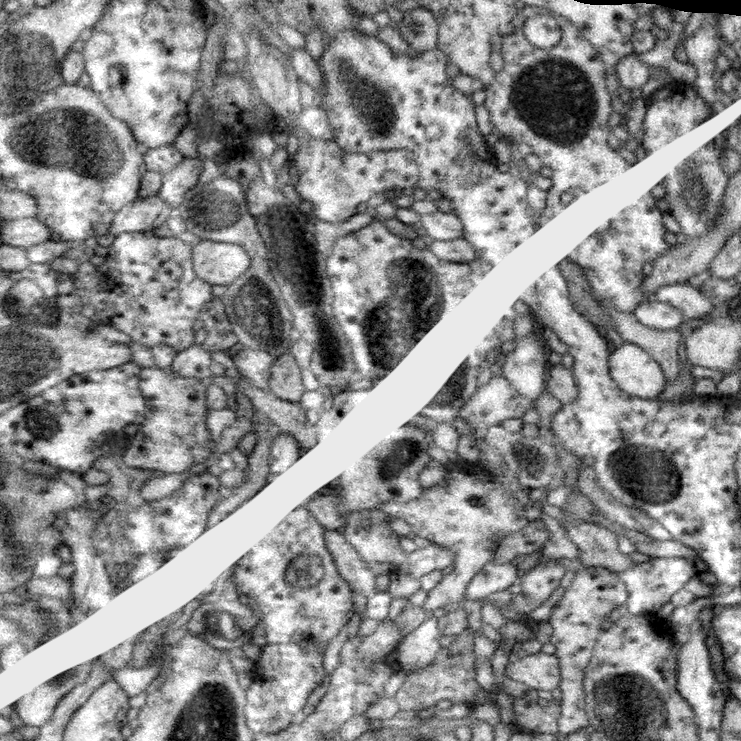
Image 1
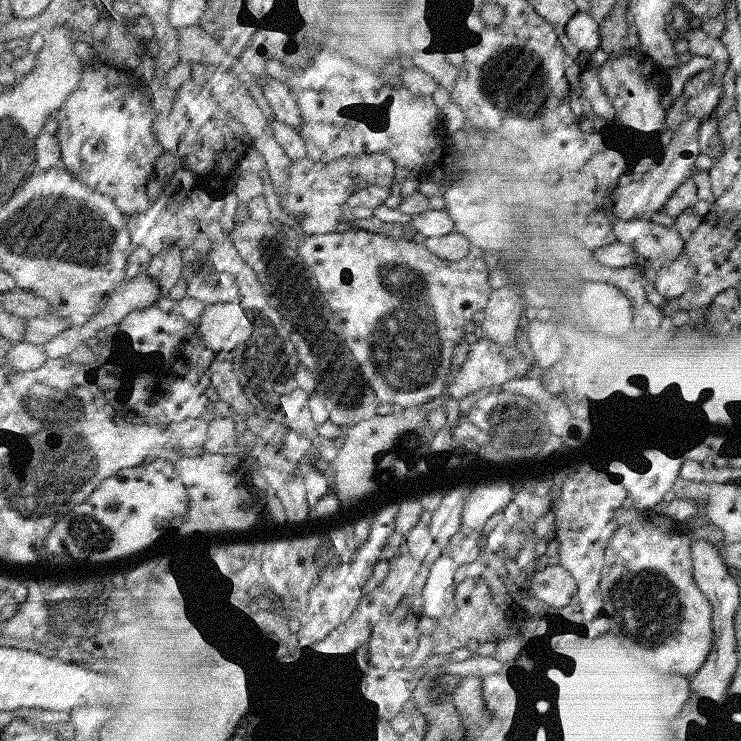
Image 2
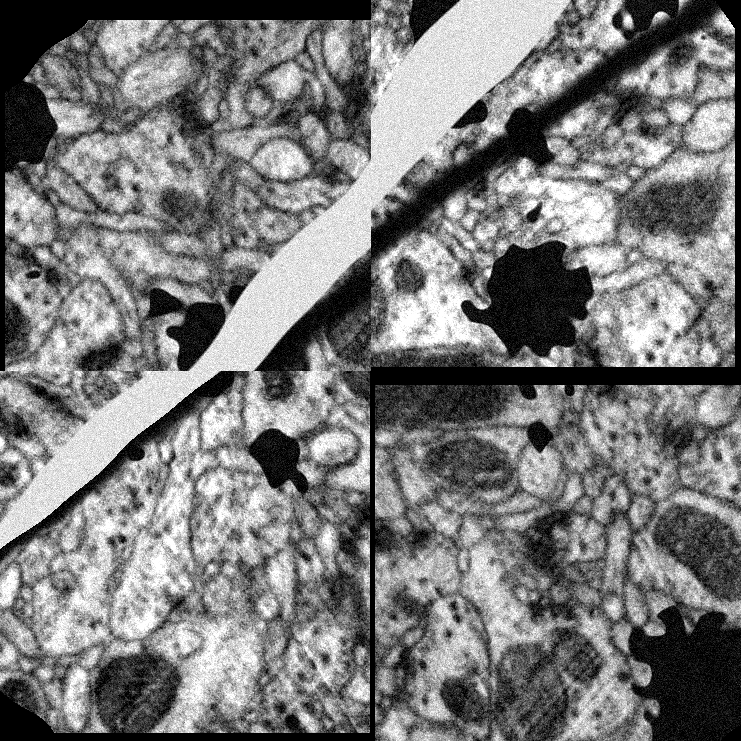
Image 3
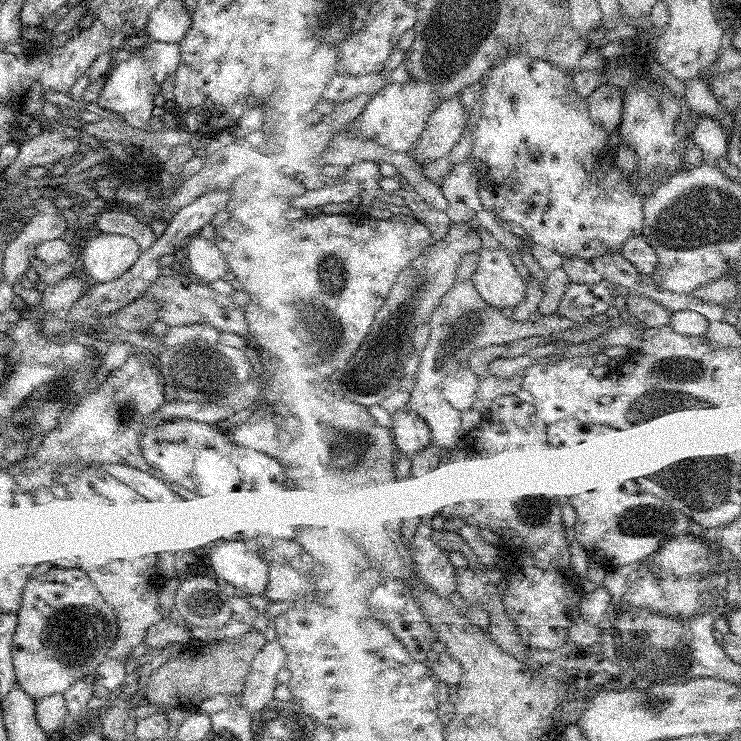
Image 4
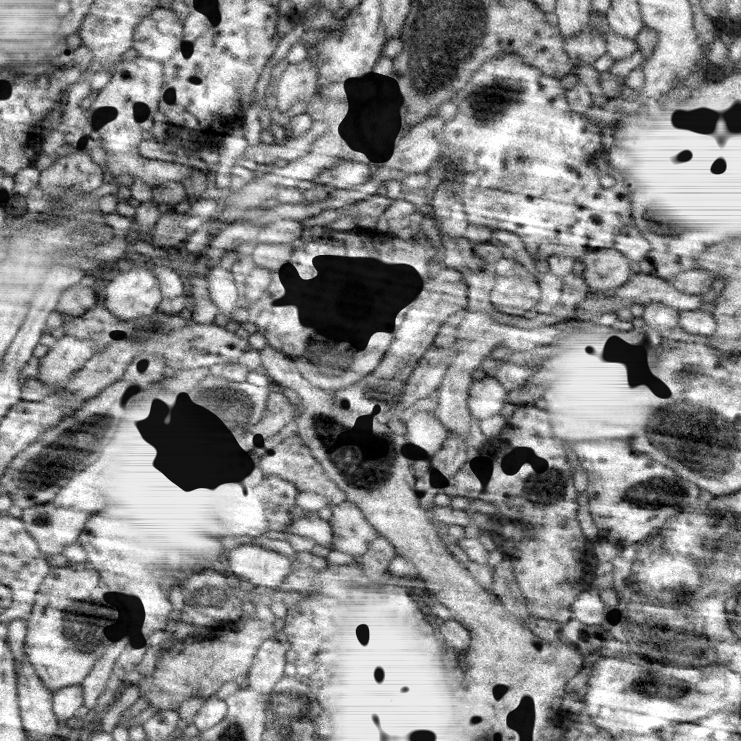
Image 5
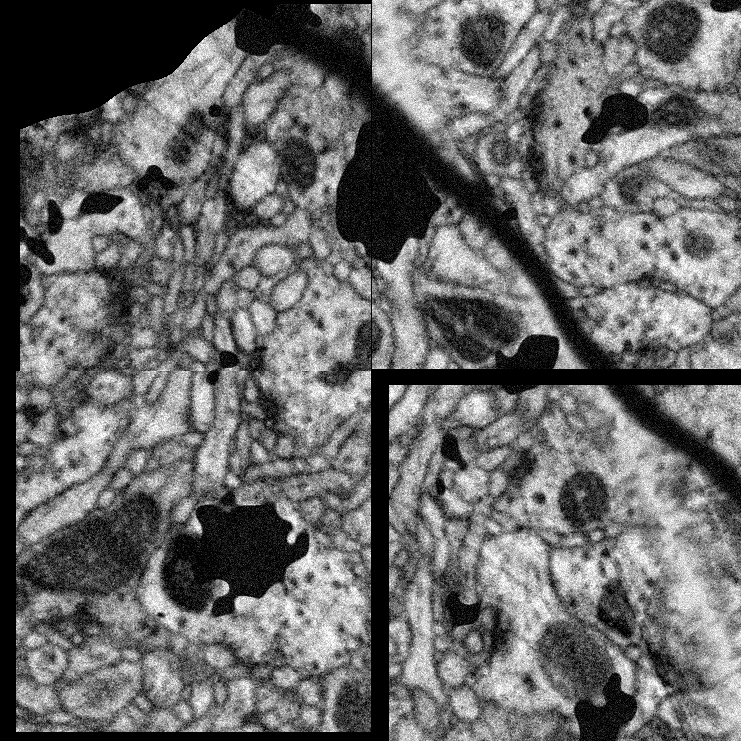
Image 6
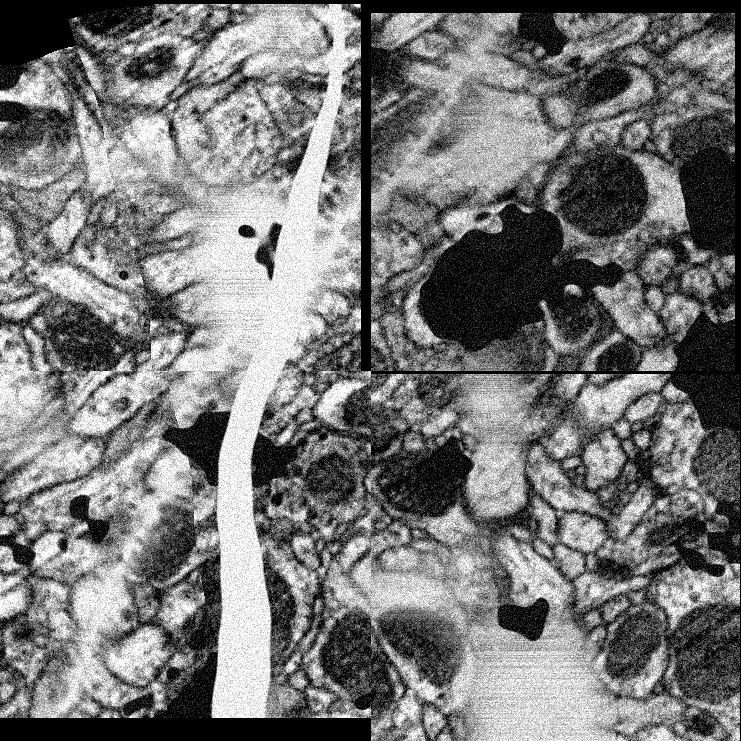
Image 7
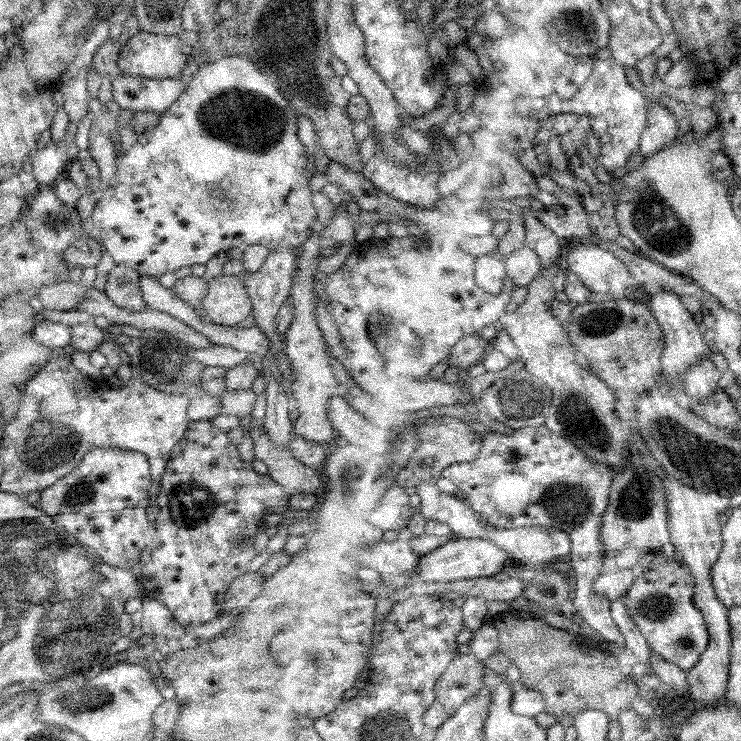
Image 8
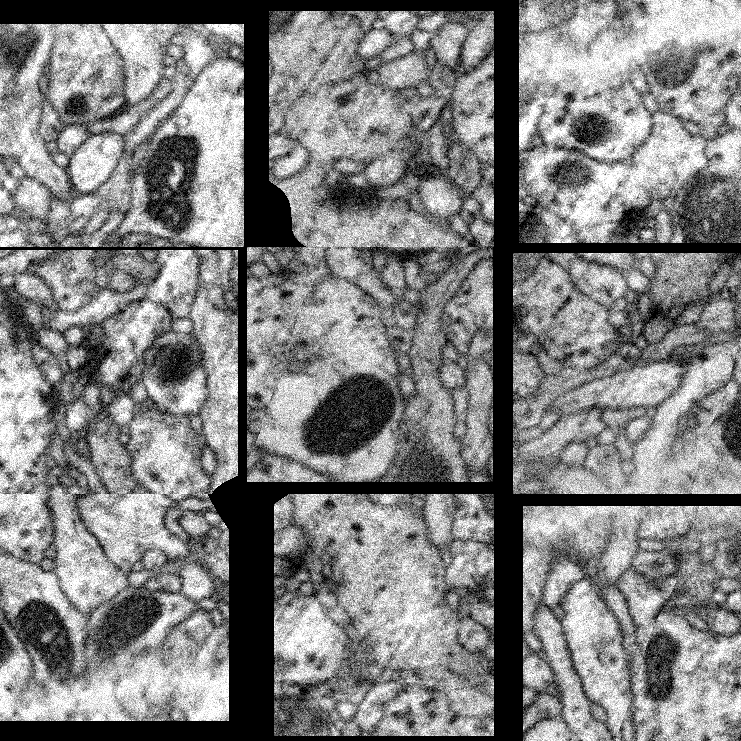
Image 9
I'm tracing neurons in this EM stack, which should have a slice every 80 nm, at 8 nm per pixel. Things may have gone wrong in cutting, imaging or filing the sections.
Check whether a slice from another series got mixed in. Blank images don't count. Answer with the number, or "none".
7

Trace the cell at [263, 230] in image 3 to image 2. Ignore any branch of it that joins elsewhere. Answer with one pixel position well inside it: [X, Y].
[545, 341]

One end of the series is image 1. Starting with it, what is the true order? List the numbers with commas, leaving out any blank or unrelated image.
1, 2, 3, 4, 5, 6, 8, 9

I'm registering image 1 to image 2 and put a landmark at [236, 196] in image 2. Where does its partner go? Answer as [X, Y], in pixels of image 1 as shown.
[261, 175]

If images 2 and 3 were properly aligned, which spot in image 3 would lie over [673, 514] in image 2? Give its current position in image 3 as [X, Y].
[40, 255]

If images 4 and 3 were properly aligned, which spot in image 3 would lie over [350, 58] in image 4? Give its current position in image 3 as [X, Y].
[586, 141]

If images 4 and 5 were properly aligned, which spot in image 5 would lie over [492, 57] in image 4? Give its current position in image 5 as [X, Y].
[479, 65]

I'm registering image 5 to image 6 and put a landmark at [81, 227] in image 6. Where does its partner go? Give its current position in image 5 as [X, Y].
[124, 116]

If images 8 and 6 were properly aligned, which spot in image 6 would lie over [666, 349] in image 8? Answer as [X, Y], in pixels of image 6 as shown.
[313, 80]

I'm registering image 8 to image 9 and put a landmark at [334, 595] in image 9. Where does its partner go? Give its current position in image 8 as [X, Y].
[173, 740]

